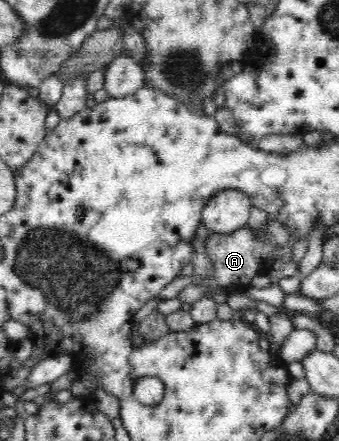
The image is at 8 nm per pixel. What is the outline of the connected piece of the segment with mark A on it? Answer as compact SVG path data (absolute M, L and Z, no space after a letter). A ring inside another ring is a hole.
M268 218L266 220L266 228L263 230L252 230L250 226L244 226L243 229L235 230L235 233L228 233L227 236L214 233L208 234L204 243L206 254L212 262L214 270L212 270L212 278L203 280L200 276L184 276L184 278L176 278L169 286L166 286L160 295L161 300L170 300L176 298L187 286L211 286L211 287L232 287L232 286L251 286L252 279L258 275L258 270L266 264L266 262L274 262L280 256L292 256L292 231L288 226L277 224L277 218Z

